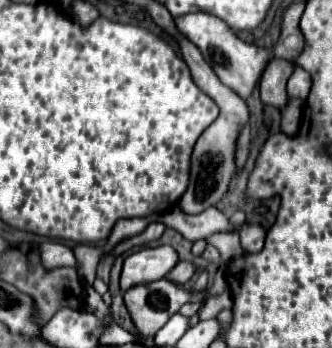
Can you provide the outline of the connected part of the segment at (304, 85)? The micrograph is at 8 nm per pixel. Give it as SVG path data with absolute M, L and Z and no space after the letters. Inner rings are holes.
M295 66L293 74L291 74L291 78L289 78L289 96L291 96L291 98L301 98L301 100L305 100L307 94L309 94L309 90L311 90L311 76L309 76L303 68Z

